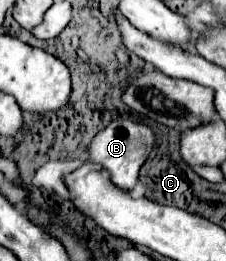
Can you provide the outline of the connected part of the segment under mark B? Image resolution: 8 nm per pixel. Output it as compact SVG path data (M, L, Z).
M117 120L117 122L111 122L105 130L101 130L93 138L93 142L87 148L87 162L103 166L109 172L111 182L117 188L129 192L137 184L139 168L147 160L151 148L153 148L153 130L151 128L147 128L145 124L131 122L131 120Z

